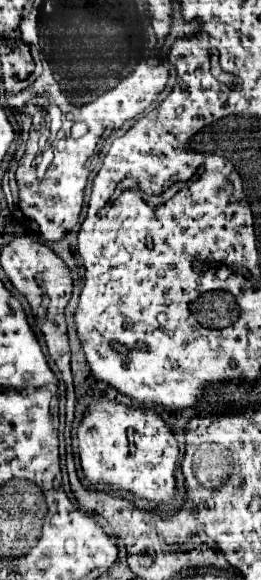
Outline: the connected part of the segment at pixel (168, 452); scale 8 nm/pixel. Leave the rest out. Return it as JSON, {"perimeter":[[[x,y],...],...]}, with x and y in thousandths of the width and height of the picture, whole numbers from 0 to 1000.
{"perimeter":[[[437,691],[345,698],[299,736],[299,778],[314,812],[345,836],[429,836],[598,867],[644,867],[674,850],[667,809],[682,795],[682,760],[590,705],[483,702]]]}

